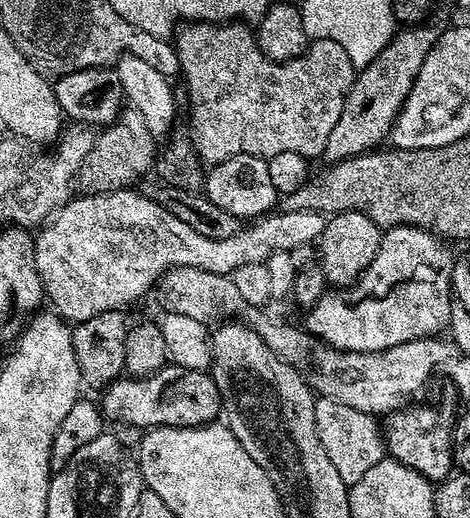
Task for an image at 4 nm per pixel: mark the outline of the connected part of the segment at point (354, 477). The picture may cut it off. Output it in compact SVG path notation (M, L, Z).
M318 396L314 402L314 413L318 415L318 437L332 458L332 466L340 472L347 486L360 482L376 462L387 455L385 443L380 439L380 424L369 412L361 412L352 406L344 406L344 402L336 402L327 396Z

